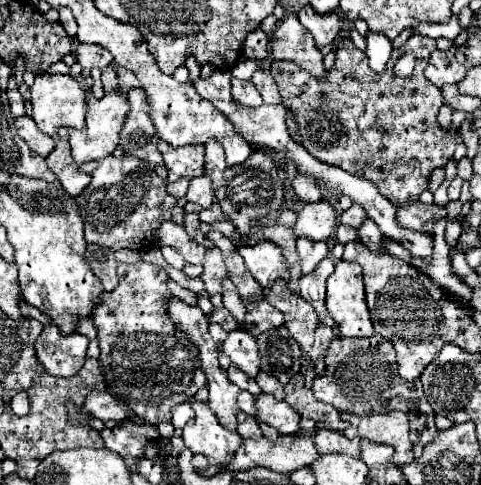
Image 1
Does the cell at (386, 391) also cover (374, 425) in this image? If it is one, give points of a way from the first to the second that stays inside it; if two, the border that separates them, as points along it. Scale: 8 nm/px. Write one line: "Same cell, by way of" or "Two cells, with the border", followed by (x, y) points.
Two cells, with the border (353, 416), (372, 416), (386, 414), (387, 412), (394, 411), (404, 412), (407, 415), (407, 418), (409, 419), (410, 439), (411, 442), (414, 444)

